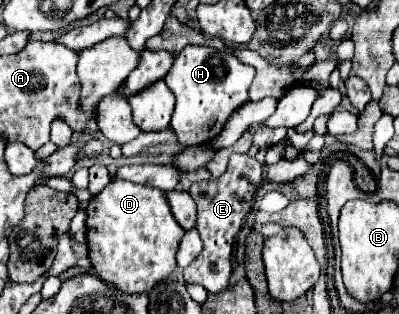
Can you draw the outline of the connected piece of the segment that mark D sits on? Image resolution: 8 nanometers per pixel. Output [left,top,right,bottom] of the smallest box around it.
[87,180,185,292]

